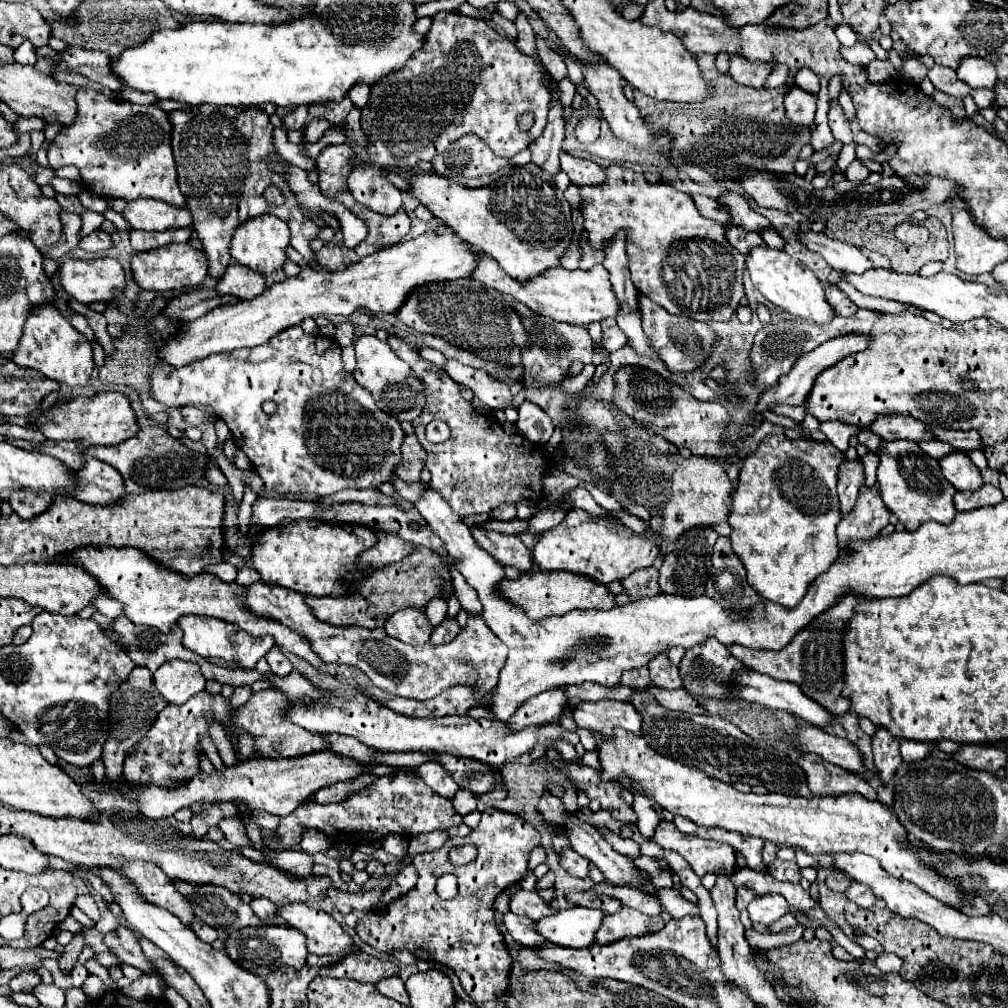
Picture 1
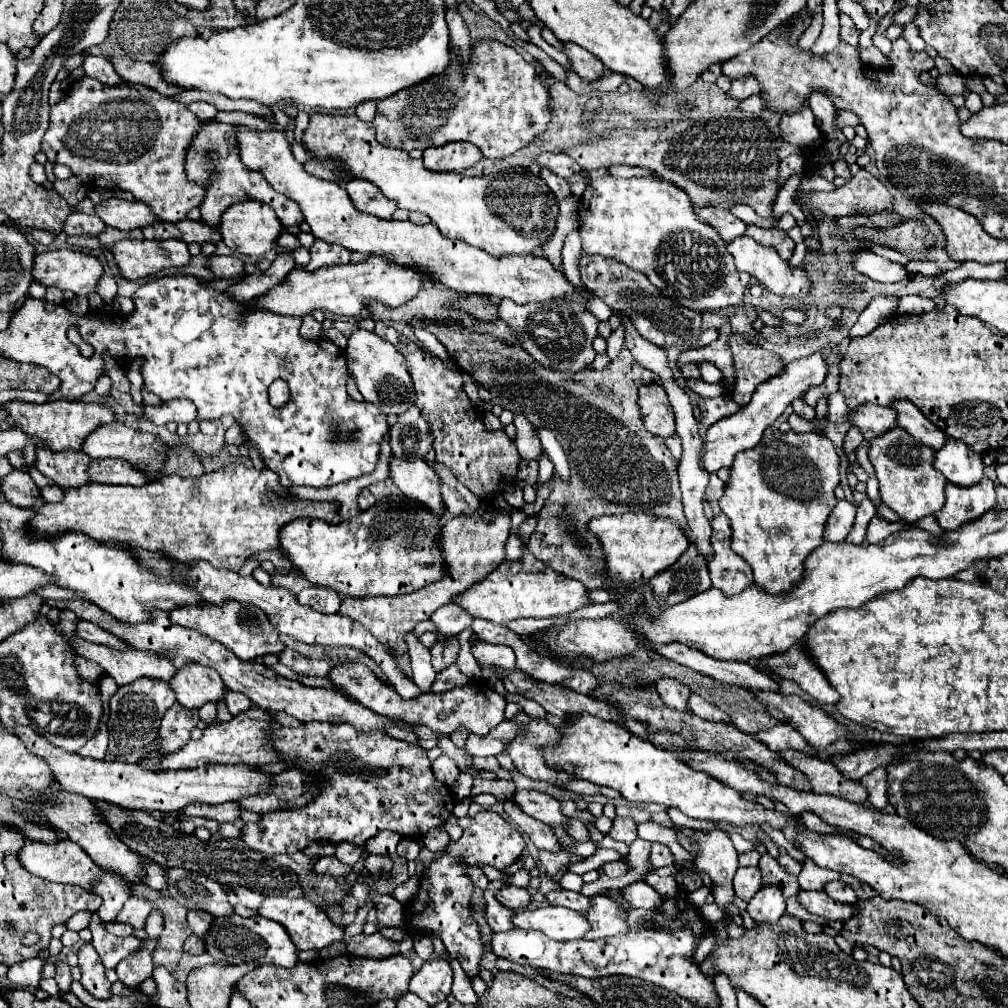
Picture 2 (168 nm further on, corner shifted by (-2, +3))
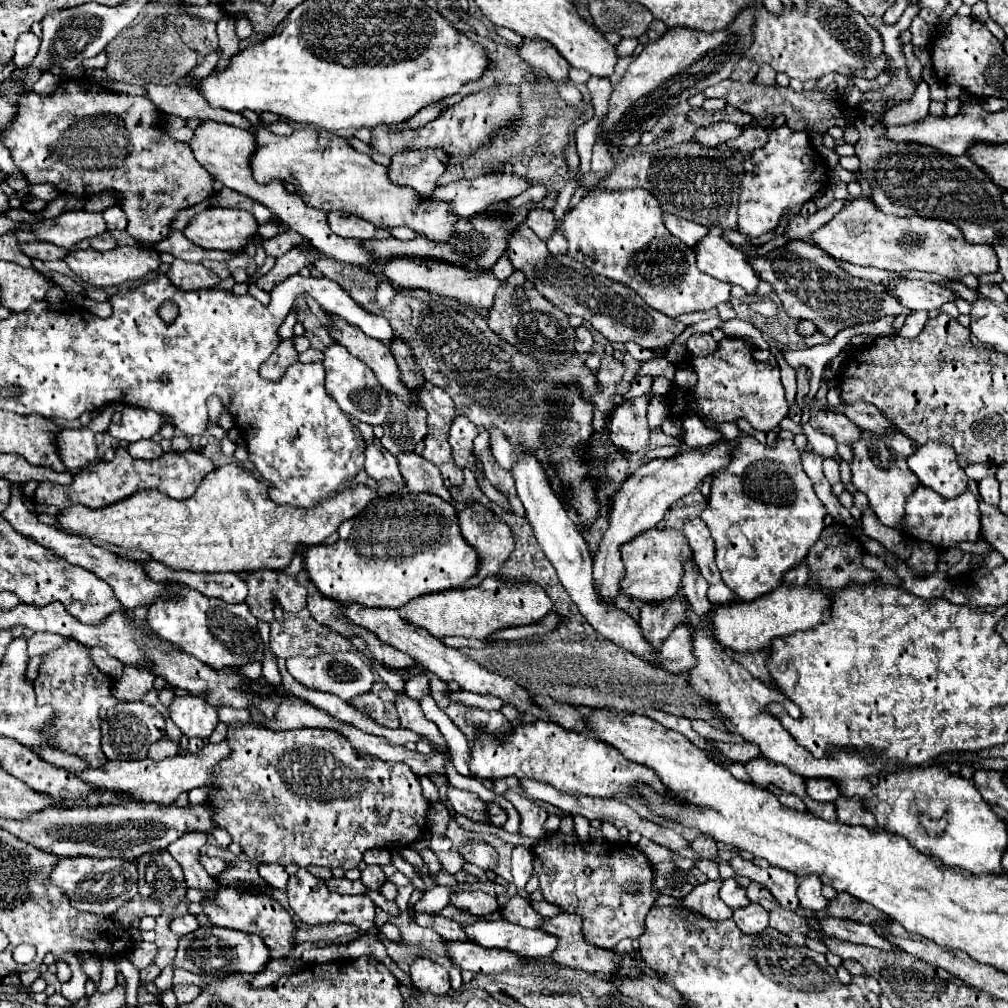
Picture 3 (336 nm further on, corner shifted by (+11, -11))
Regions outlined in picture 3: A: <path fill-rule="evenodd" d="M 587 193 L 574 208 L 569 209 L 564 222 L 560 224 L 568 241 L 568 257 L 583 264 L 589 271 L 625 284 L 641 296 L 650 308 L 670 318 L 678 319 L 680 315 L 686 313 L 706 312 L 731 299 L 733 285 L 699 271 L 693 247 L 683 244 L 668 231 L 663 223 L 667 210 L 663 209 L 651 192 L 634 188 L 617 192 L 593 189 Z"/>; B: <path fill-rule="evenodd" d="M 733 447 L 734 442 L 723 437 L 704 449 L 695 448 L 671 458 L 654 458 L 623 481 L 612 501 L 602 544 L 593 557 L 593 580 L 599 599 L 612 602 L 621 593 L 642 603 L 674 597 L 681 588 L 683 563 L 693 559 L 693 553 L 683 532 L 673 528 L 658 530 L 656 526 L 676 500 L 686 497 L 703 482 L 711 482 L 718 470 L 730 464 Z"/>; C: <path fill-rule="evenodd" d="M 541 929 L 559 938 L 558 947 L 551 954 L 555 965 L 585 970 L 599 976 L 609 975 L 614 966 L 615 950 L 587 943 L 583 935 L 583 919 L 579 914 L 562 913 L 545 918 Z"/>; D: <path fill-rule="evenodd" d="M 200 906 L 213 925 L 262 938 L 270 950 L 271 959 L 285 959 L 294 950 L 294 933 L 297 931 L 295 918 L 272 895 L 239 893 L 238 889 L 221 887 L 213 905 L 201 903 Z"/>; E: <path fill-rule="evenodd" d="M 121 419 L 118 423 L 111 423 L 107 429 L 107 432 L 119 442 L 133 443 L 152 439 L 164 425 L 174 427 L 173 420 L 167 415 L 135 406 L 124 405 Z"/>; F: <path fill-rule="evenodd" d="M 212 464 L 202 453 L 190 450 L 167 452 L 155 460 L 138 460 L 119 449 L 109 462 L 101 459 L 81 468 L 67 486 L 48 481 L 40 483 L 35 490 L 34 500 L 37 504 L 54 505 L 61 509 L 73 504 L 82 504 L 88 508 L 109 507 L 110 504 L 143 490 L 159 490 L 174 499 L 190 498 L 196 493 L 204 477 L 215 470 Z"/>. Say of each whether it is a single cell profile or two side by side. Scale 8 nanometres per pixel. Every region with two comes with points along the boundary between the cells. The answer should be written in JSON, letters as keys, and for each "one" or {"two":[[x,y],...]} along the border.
{"A":"one","B":{"two":[[655,528],[634,536],[620,547],[620,559],[624,568],[619,583],[621,592]]},"C":"one","D":"one","E":"one","F":"one"}

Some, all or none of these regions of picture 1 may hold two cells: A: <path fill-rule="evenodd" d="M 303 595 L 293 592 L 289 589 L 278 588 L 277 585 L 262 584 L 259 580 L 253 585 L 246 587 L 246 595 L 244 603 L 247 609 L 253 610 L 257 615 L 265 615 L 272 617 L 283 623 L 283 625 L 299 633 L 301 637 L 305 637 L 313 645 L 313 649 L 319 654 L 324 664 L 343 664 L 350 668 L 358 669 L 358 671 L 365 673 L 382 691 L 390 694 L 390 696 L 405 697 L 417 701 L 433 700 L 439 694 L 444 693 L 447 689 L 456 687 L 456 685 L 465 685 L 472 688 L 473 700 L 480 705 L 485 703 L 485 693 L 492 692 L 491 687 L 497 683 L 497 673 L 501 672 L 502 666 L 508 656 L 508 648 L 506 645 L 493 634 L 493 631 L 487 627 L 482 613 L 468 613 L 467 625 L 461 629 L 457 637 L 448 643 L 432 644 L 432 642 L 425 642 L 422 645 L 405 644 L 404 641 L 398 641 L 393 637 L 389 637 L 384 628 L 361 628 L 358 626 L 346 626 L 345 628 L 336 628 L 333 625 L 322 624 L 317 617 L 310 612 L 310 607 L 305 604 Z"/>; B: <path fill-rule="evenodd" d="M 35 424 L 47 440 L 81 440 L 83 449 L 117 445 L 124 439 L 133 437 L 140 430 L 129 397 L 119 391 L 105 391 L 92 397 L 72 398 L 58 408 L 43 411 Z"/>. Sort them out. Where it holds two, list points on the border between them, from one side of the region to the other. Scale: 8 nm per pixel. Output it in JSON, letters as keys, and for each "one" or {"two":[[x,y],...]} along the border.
{"A":"one","B":"one"}

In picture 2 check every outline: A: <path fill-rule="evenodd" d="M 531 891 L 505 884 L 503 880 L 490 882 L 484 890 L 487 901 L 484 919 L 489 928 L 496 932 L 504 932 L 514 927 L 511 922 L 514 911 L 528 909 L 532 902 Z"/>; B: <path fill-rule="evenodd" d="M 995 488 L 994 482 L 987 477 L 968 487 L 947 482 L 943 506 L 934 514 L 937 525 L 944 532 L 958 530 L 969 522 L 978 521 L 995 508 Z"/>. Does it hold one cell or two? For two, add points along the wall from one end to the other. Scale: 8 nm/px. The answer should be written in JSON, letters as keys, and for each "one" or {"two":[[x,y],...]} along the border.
{"A":{"two":[[505,885],[494,896],[513,911]]},"B":"one"}

